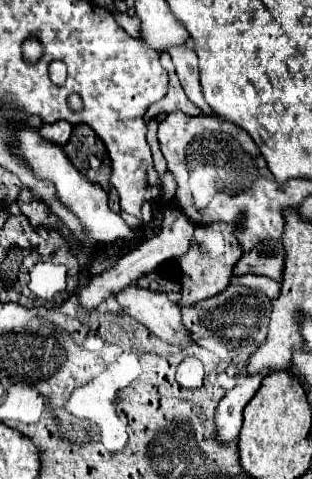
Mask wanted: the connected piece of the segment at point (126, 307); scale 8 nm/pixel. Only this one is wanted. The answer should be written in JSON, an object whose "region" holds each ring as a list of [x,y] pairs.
{"region":[[[131,283],[123,287],[115,295],[115,299],[123,313],[143,323],[159,339],[181,345],[181,347],[189,343],[187,327],[183,327],[181,323],[181,311],[177,303],[167,299],[165,293],[149,291]]]}

